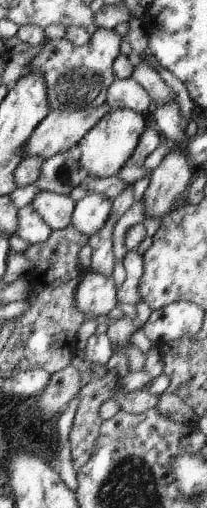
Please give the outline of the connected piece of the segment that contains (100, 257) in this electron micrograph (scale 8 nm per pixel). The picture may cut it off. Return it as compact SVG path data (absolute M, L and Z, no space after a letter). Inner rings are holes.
M109 214L109 219L105 221L105 225L88 237L88 245L91 248L90 272L101 274L102 276L111 276L115 257L112 253L112 231L116 224L115 215Z

